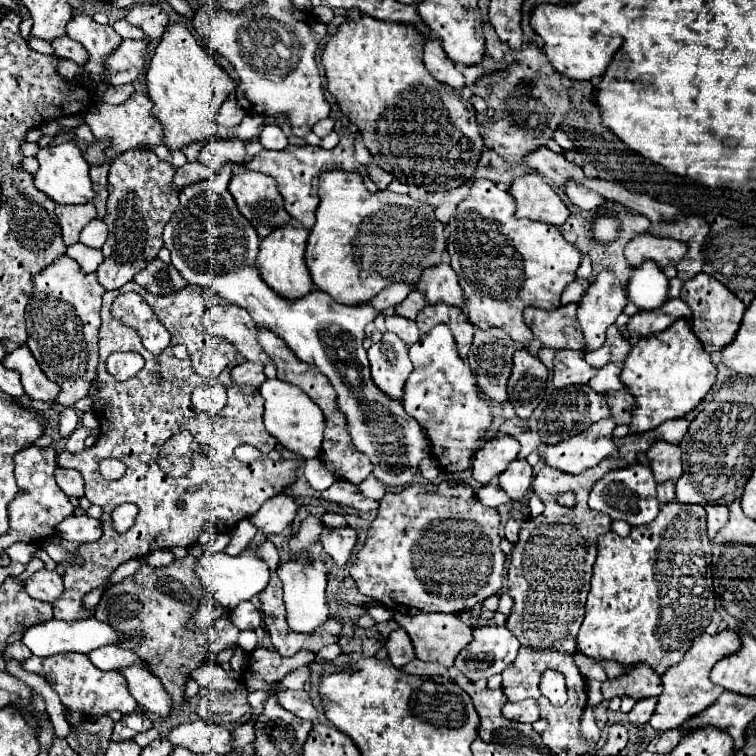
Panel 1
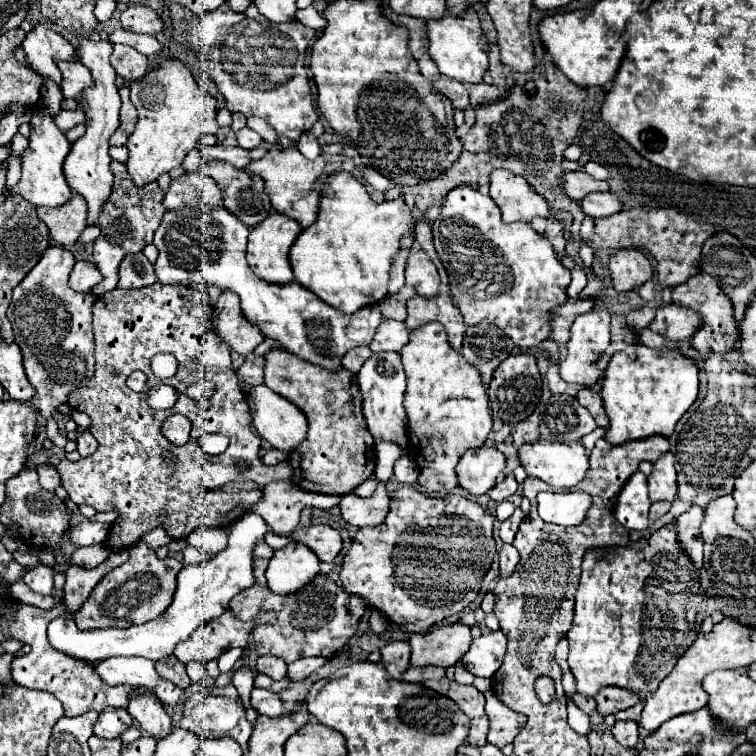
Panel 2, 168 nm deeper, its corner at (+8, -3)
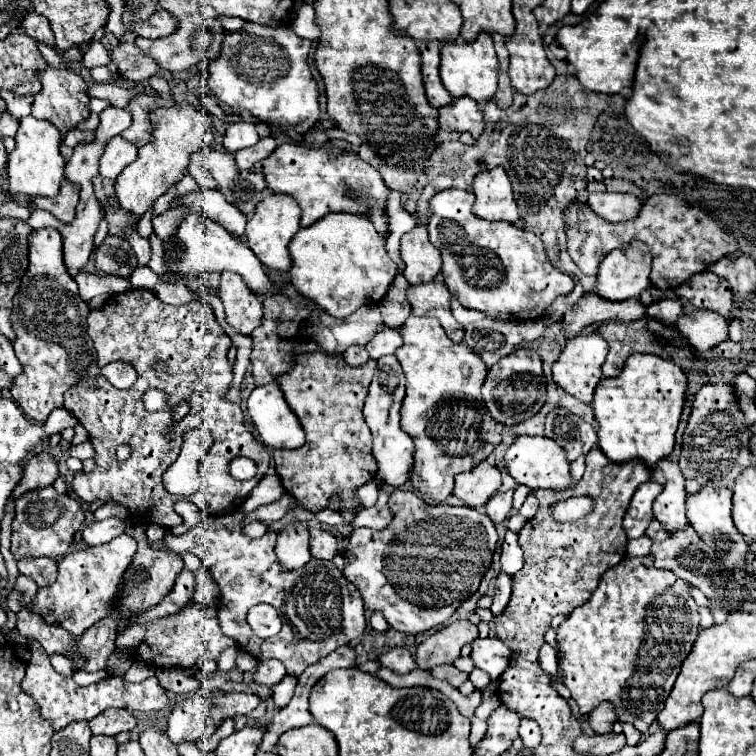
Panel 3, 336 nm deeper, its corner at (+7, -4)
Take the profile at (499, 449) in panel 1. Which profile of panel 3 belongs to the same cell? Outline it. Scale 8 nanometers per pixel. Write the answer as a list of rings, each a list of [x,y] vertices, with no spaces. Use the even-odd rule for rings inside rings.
[[[483,460],[471,472],[463,472],[455,476],[453,494],[463,500],[465,506],[483,506],[501,486],[501,472],[489,462]]]

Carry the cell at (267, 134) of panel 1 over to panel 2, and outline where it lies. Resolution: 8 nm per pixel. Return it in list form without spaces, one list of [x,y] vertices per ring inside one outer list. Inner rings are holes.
[[[248,127],[240,129],[240,131],[236,133],[236,139],[238,139],[238,145],[244,147],[244,149],[256,149],[256,147],[262,145],[262,137],[260,137],[256,131],[248,129]]]

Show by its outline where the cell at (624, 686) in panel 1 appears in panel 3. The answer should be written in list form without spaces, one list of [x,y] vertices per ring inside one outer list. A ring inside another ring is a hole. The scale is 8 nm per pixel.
[[[603,702],[589,714],[589,724],[595,730],[595,734],[609,734],[613,732],[613,722],[615,722],[615,710],[611,702]]]

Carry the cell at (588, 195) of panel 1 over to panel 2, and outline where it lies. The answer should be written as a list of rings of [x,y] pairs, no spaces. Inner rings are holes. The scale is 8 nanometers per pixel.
[[[590,193],[580,201],[580,209],[588,217],[598,219],[618,213],[622,209],[622,203],[614,193]]]

